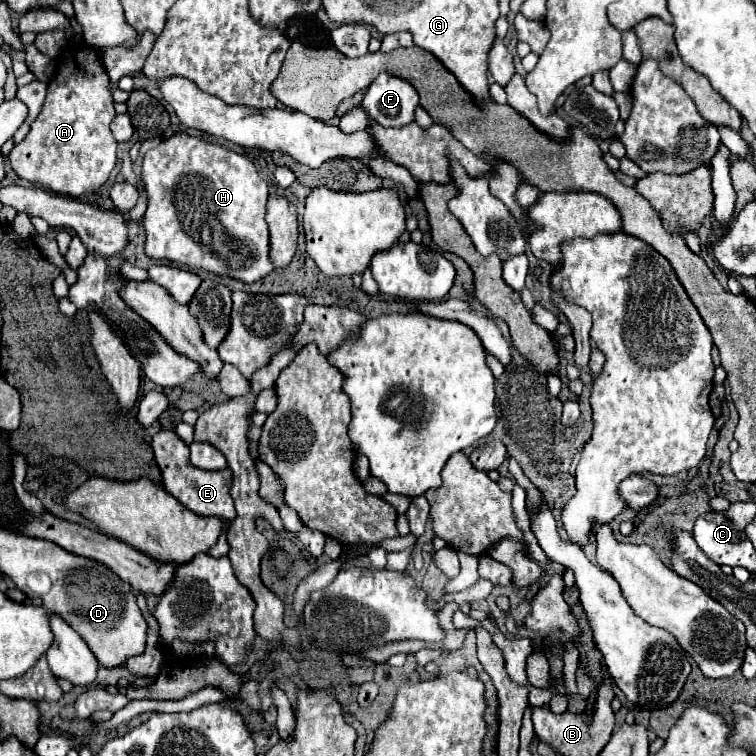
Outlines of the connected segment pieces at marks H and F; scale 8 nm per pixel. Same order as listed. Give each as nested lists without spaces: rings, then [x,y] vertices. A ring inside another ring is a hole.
[[[176,133],[144,155],[140,181],[148,195],[148,209],[144,213],[144,251],[148,257],[166,259],[194,271],[202,269],[244,283],[256,283],[272,271],[272,263],[268,261],[268,227],[264,221],[268,185],[248,157],[188,133]],[[230,255],[244,261],[230,261]]]
[[[380,73],[368,87],[362,107],[370,121],[382,127],[404,127],[414,121],[414,111],[420,105],[416,89],[388,73]]]

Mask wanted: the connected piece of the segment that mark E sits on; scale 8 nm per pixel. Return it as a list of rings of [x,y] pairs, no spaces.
[[[160,431],[152,439],[152,449],[154,449],[154,459],[162,471],[162,481],[164,489],[178,499],[186,509],[190,509],[196,515],[204,517],[220,517],[224,521],[234,521],[236,519],[236,509],[234,501],[230,497],[230,487],[232,487],[232,473],[230,469],[222,471],[202,471],[194,467],[188,461],[188,445],[174,433],[174,431]]]

